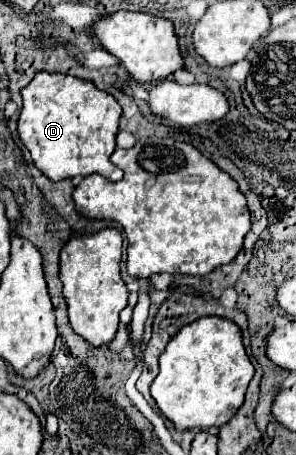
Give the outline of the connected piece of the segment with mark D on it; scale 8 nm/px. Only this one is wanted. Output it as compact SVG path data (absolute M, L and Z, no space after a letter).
M39 72L27 88L21 90L23 96L23 110L19 116L19 136L23 144L29 148L35 166L49 176L51 180L65 180L73 176L89 176L101 174L111 182L123 178L123 172L109 160L115 150L115 136L119 132L119 118L121 106L109 92L99 90L93 82L75 78L69 74L49 74Z

